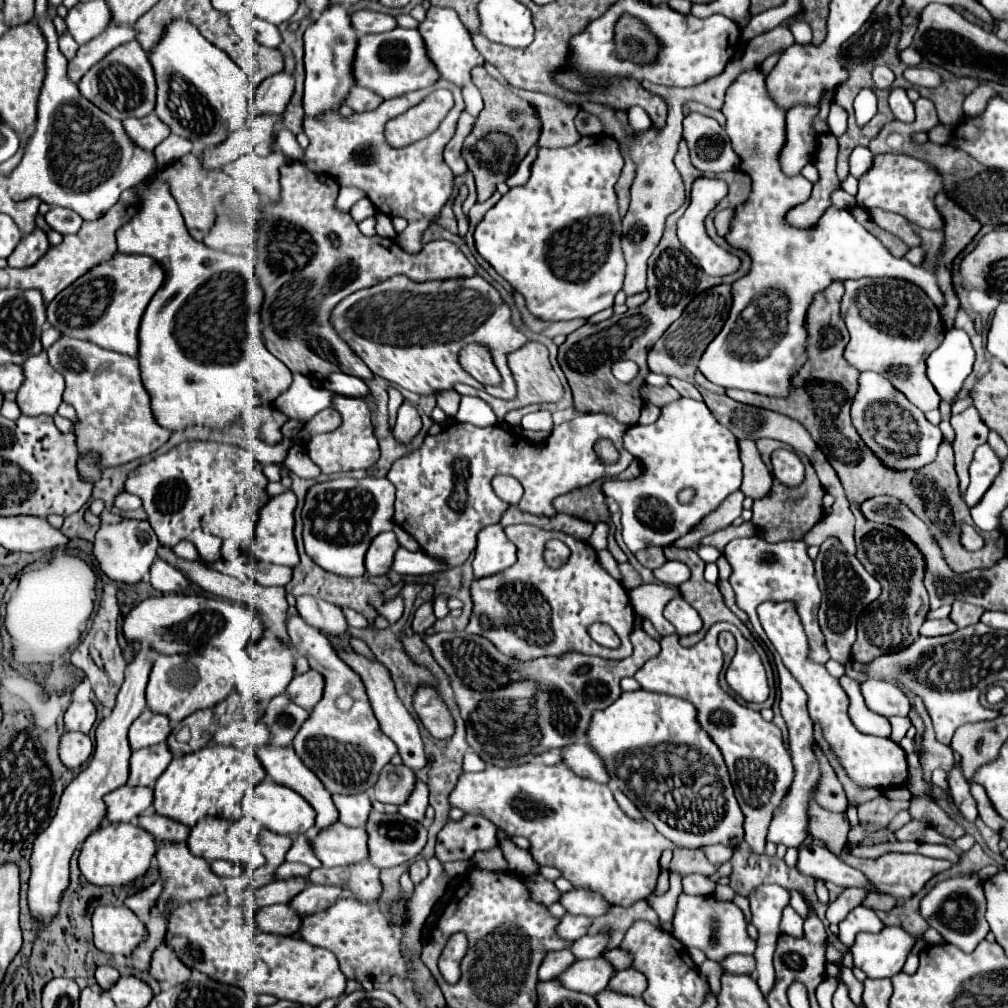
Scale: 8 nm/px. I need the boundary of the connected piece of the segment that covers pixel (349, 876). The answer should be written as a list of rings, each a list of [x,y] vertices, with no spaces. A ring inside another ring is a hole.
[[[362,861],[360,865],[312,869],[308,879],[310,879],[310,883],[338,885],[338,887],[346,889],[342,897],[354,895],[364,901],[374,901],[382,891],[382,885],[378,881],[378,873],[380,871],[370,861]]]

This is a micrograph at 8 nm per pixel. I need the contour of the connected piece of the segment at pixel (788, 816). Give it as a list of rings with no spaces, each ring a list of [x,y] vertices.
[[[776,659],[776,669],[778,669],[778,677],[780,677],[780,711],[788,725],[788,743],[790,743],[790,755],[792,755],[796,777],[794,777],[794,783],[792,783],[788,795],[784,797],[782,805],[774,813],[774,819],[768,829],[768,841],[784,843],[786,847],[798,849],[804,843],[804,839],[810,835],[808,833],[808,821],[810,821],[808,803],[814,797],[816,785],[820,781],[820,763],[812,751],[814,737],[812,737],[812,719],[808,717],[808,711],[806,711],[806,695],[804,695],[800,683],[796,683],[792,673],[782,665],[780,659]]]

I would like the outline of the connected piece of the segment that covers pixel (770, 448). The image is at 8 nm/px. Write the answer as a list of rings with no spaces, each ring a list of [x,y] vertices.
[[[758,439],[755,441],[758,450],[760,451],[762,460],[769,469],[772,469],[771,454],[777,449],[777,444],[782,444],[777,440]]]

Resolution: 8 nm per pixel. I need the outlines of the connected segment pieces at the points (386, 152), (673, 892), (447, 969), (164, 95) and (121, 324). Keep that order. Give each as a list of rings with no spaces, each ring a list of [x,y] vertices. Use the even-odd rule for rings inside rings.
[[[440,79],[436,85],[428,89],[420,89],[420,91],[412,91],[412,93],[406,93],[394,99],[386,99],[374,111],[354,113],[350,117],[342,117],[340,113],[324,113],[318,119],[306,117],[304,133],[308,135],[310,145],[304,151],[304,157],[300,161],[310,171],[332,175],[342,187],[352,185],[352,187],[364,189],[380,213],[388,217],[404,217],[408,221],[408,230],[398,234],[396,243],[406,253],[418,253],[422,249],[424,231],[434,223],[434,219],[440,215],[442,207],[452,199],[452,193],[454,193],[454,173],[444,163],[442,151],[452,139],[462,111],[464,111],[464,99],[462,99],[460,87],[452,85],[452,81]],[[440,87],[450,89],[456,101],[450,113],[446,115],[446,119],[440,123],[440,127],[428,137],[414,141],[412,145],[406,145],[400,149],[390,147],[384,137],[384,125],[392,117],[402,115],[406,109],[418,105],[426,95],[430,95],[432,91]]]
[[[670,873],[670,889],[668,889],[668,893],[666,895],[662,895],[662,897],[648,897],[646,899],[646,903],[658,913],[658,917],[660,917],[660,921],[672,921],[672,917],[674,917],[674,909],[676,909],[676,899],[678,899],[678,895],[682,893],[682,883],[680,883],[680,875],[678,873]]]
[[[454,933],[438,961],[438,967],[448,983],[456,983],[460,979],[460,961],[464,959],[464,953],[468,951],[468,937],[464,933]]]
[[[174,21],[166,27],[166,35],[152,49],[150,61],[158,85],[154,113],[172,133],[190,139],[196,147],[208,147],[220,145],[232,131],[246,125],[250,89],[246,73],[222,49],[204,41],[188,21]]]
[[[122,255],[100,263],[48,305],[48,321],[62,335],[90,341],[128,357],[138,357],[138,327],[146,305],[164,281],[162,267],[144,255]]]

